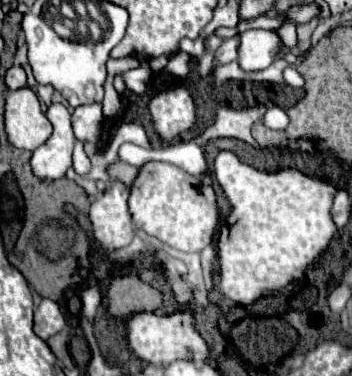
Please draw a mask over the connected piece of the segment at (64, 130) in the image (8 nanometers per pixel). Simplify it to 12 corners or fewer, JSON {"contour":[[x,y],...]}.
{"contour":[[52,103],[46,117],[54,133],[32,151],[42,179],[60,179],[72,167],[76,137],[70,113]]}

